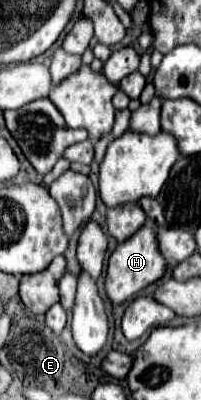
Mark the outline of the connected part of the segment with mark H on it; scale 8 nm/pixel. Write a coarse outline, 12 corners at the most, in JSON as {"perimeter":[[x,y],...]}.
{"perimeter":[[144,224],[110,254],[112,304],[166,272],[156,230]]}

